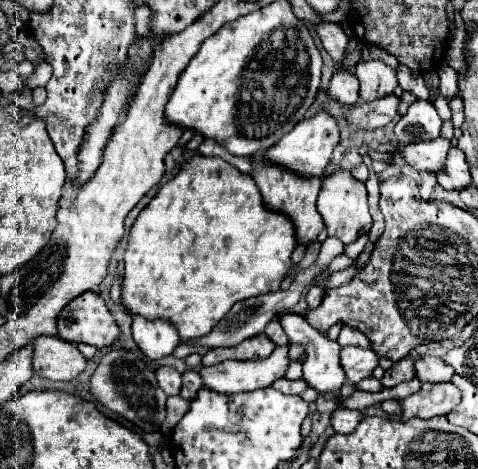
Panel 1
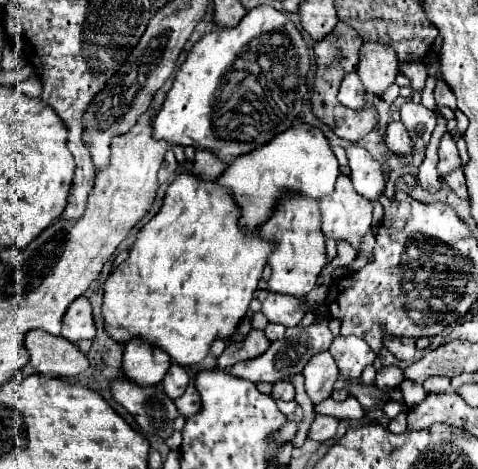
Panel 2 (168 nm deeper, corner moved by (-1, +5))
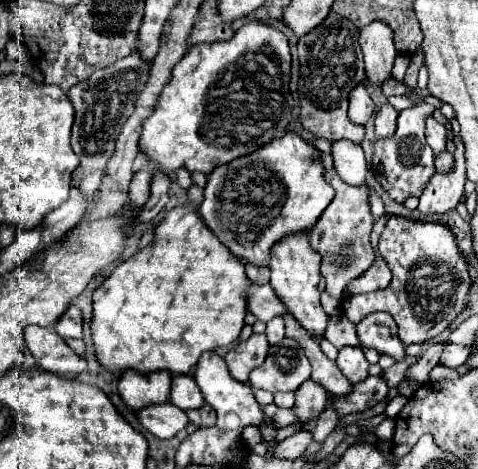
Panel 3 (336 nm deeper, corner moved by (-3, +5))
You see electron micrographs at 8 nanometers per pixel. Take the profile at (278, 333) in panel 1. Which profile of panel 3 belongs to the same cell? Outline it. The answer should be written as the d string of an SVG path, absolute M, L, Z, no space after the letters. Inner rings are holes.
M276 317L266 323L266 337L268 337L270 345L276 345L284 339L284 319L282 317Z

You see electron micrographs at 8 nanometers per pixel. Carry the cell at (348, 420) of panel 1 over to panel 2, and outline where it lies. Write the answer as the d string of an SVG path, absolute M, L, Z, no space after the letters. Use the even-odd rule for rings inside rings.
M318 415L318 417L314 419L314 423L310 425L308 435L310 435L312 439L324 443L324 441L334 439L338 425L340 425L340 419L336 419L336 417L330 417L330 415Z

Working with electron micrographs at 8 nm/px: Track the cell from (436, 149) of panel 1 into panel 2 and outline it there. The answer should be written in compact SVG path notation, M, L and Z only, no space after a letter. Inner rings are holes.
M400 121L388 123L386 133L384 133L384 143L394 155L410 155L410 151L414 151L412 139Z

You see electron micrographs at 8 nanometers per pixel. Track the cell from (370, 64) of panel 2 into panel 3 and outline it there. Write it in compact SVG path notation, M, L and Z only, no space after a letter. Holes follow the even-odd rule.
M384 21L368 23L360 29L360 47L366 63L366 79L380 85L390 77L396 59L392 29Z

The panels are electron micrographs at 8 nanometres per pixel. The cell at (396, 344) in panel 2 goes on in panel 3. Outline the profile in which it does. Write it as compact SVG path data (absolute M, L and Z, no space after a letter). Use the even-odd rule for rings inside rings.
M376 311L368 317L364 317L356 325L356 331L358 331L360 343L378 349L380 355L390 355L396 361L406 357L406 353L404 353L406 347L400 343L398 335L396 335L396 323L394 323L392 315Z

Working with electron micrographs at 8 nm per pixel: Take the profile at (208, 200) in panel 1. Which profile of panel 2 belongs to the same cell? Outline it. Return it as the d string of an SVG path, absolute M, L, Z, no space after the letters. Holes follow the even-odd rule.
M192 171L178 173L176 179L172 181L172 185L168 187L166 195L164 195L164 203L160 207L160 211L138 231L138 237L136 237L136 241L134 241L134 245L130 249L128 259L124 263L120 263L110 273L110 277L104 283L102 315L104 315L106 331L110 333L110 337L116 339L116 341L120 341L120 343L130 341L132 337L144 337L144 339L156 343L158 347L162 347L172 357L172 361L176 361L178 365L194 365L194 363L200 363L208 355L208 347L210 347L210 343L214 339L230 337L236 331L236 325L240 323L240 319L246 315L248 303L252 301L252 293L258 287L258 281L262 277L262 269L266 267L266 259L270 257L270 251L274 251L274 243L266 243L266 239L260 237L260 231L258 229L254 229L254 231L248 233L244 227L240 227L240 213L242 213L242 209L238 211L238 203L234 199L234 193L230 189L218 185L218 181L202 179L196 173L192 173Z

